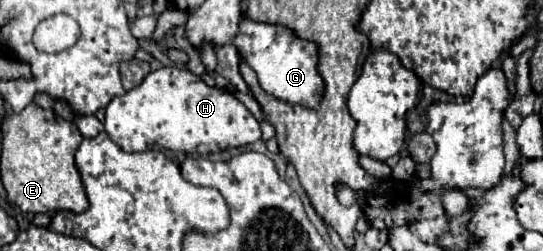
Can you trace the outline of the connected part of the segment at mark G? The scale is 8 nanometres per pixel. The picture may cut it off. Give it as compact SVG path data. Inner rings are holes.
M247 17L241 19L239 35L233 39L233 43L239 49L239 55L245 57L247 63L253 67L259 77L259 85L269 95L287 103L299 103L303 107L319 105L319 99L323 95L323 79L317 73L319 59L315 55L315 43L291 35L287 27L255 23Z

